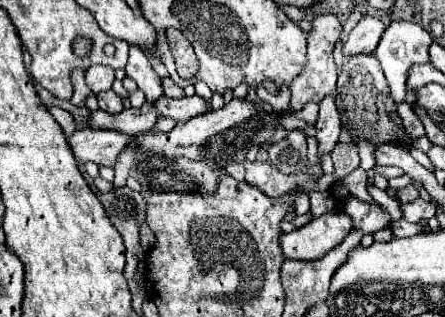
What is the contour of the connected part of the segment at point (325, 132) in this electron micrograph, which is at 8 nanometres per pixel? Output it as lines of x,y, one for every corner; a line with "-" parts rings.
327,95
321,103
319,103
319,119
315,123
317,129
317,141
319,141
319,157
327,151
333,151
337,139
339,139
339,131
341,131
341,117
339,117
339,109
335,105
335,95

